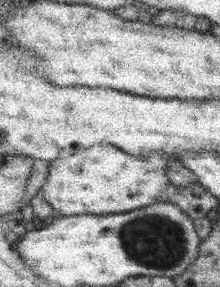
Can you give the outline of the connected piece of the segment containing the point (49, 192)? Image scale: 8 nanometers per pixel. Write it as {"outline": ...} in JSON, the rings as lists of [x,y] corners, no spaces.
{"outline":[[[96,145],[66,160],[49,163],[48,179],[41,188],[41,198],[54,209],[56,216],[131,212],[152,205],[171,185],[166,168],[171,159],[163,152],[134,156],[115,146]]]}

